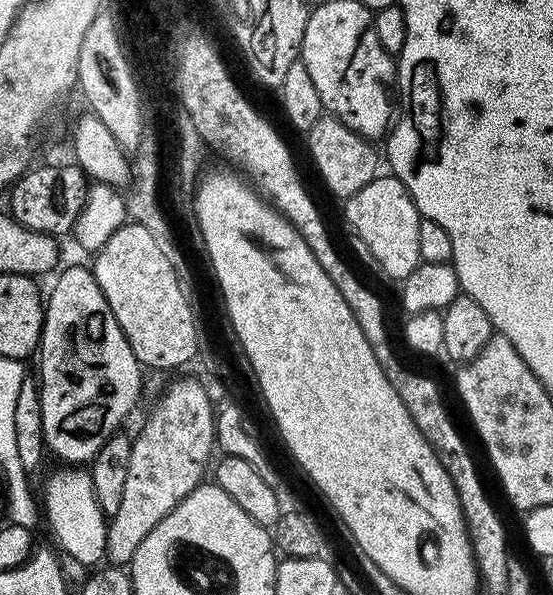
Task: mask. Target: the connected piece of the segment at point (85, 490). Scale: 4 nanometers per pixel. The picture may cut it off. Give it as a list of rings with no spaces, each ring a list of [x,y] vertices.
[[[84,469],[60,470],[64,471],[56,471],[53,475],[51,472],[42,488],[44,507],[48,510],[48,523],[60,542],[59,550],[65,556],[68,554],[74,562],[81,563],[87,569],[95,568],[108,554],[109,520],[94,497],[91,474]]]

